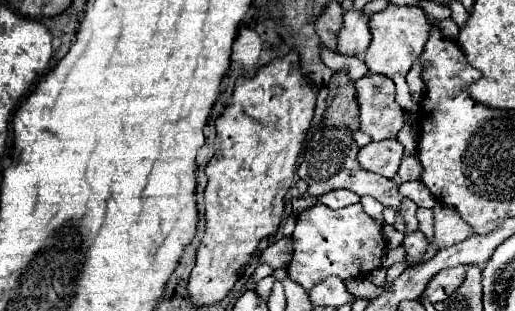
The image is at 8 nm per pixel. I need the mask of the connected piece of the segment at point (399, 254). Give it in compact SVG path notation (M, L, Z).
M403 248L385 250L385 254L383 254L383 266L385 266L385 268L389 268L391 264L401 262L401 260L405 260L405 250L403 250Z

